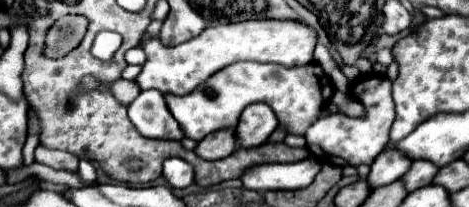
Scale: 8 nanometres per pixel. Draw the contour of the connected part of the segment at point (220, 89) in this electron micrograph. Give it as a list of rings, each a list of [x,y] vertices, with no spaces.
[[[241,61],[233,63],[217,73],[213,73],[205,83],[201,83],[189,95],[165,95],[165,103],[183,129],[185,137],[201,141],[205,135],[221,131],[221,129],[235,129],[241,111],[253,103],[267,103],[277,119],[279,125],[285,127],[291,135],[305,135],[309,125],[313,125],[319,117],[329,99],[333,97],[333,87],[327,75],[323,73],[319,63],[307,63],[301,67],[283,67],[273,63],[251,63]]]

